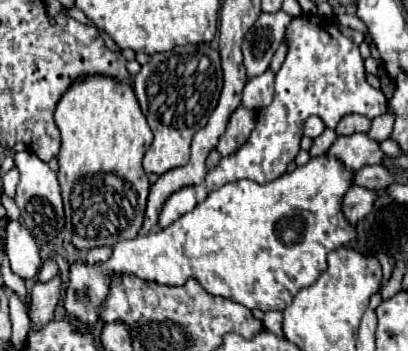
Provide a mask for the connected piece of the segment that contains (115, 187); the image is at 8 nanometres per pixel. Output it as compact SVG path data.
M108 75L78 77L58 101L54 121L62 133L62 149L58 153L58 181L66 213L72 215L72 243L76 249L92 249L100 245L114 245L122 239L134 239L144 223L148 177L142 169L142 157L152 143L152 131L138 107L134 89Z

